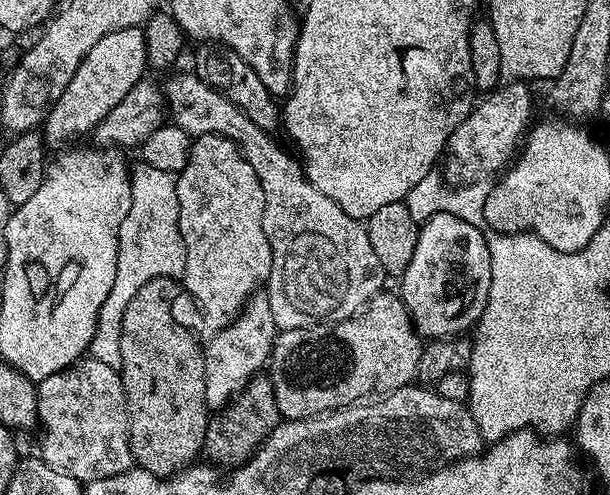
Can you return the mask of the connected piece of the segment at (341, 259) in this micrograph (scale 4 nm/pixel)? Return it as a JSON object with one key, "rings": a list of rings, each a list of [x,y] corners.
{"rings":[[[186,70],[178,76],[170,78],[166,84],[163,84],[163,100],[167,105],[167,112],[171,115],[172,123],[175,123],[190,137],[198,136],[222,136],[231,142],[235,142],[241,153],[247,158],[247,162],[251,162],[251,170],[255,170],[255,174],[259,178],[259,182],[263,186],[263,194],[265,195],[265,209],[263,210],[263,224],[267,240],[271,242],[271,274],[267,281],[267,295],[271,302],[271,314],[275,317],[278,329],[286,328],[308,328],[311,324],[338,324],[341,320],[350,320],[352,316],[356,316],[362,308],[368,304],[369,299],[376,296],[378,292],[386,287],[387,273],[383,270],[383,266],[379,266],[379,258],[375,255],[375,250],[371,247],[371,238],[369,237],[369,229],[364,223],[355,218],[351,218],[347,212],[338,206],[335,202],[331,202],[331,198],[327,198],[327,194],[323,194],[323,190],[319,190],[312,182],[305,177],[305,169],[296,159],[292,160],[279,145],[273,141],[274,137],[268,132],[264,132],[259,126],[255,126],[255,122],[251,122],[251,118],[247,118],[247,114],[243,110],[239,110],[239,106],[235,106],[235,102],[231,102],[225,95],[218,90],[212,88],[210,84],[205,84],[192,71]]]}

